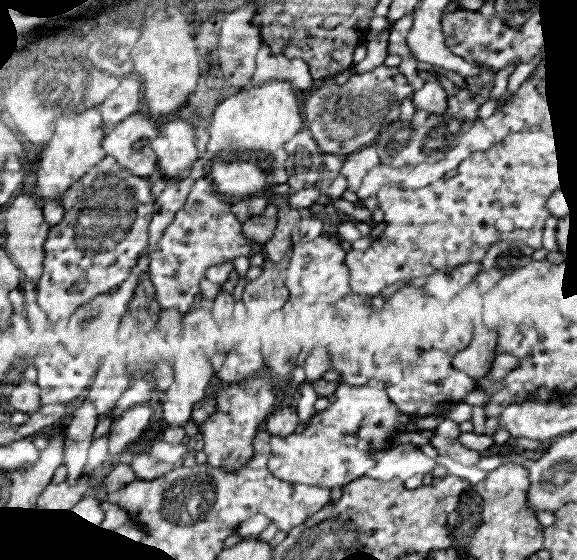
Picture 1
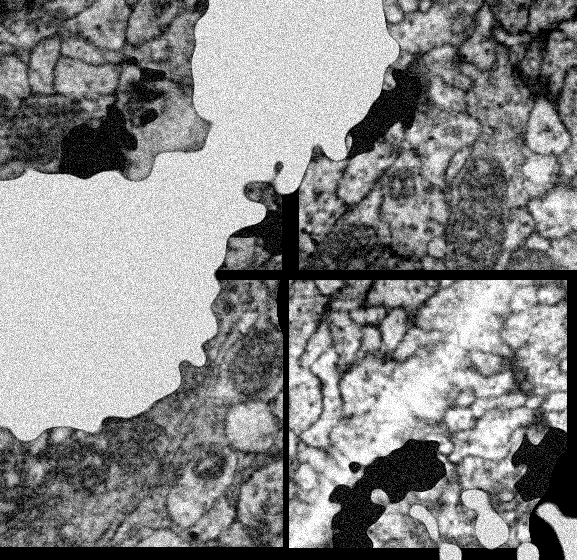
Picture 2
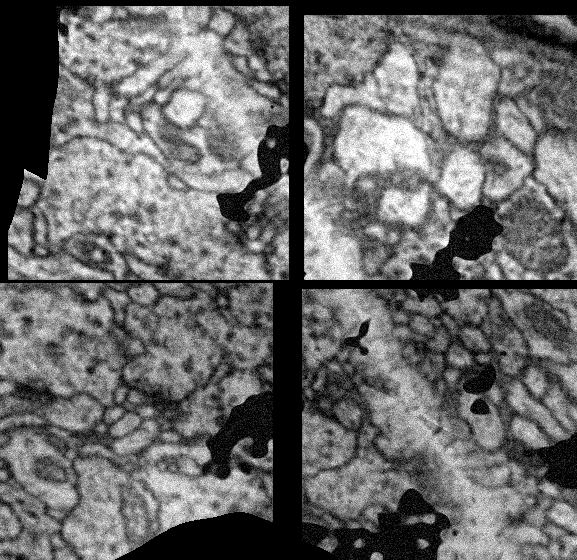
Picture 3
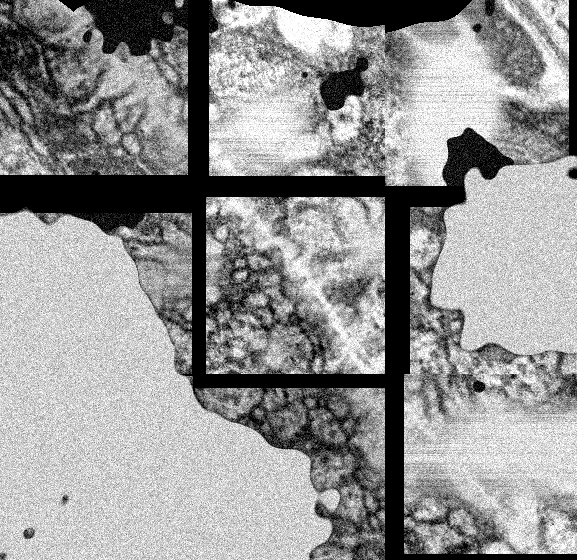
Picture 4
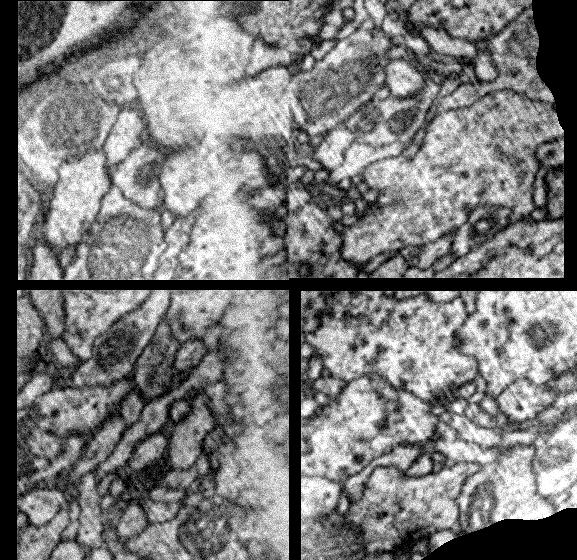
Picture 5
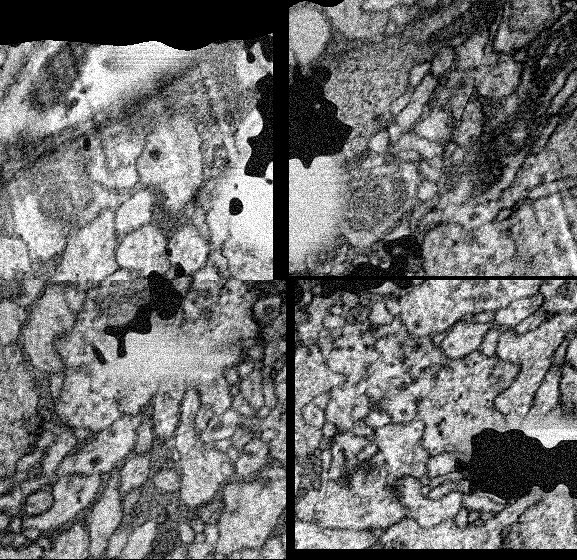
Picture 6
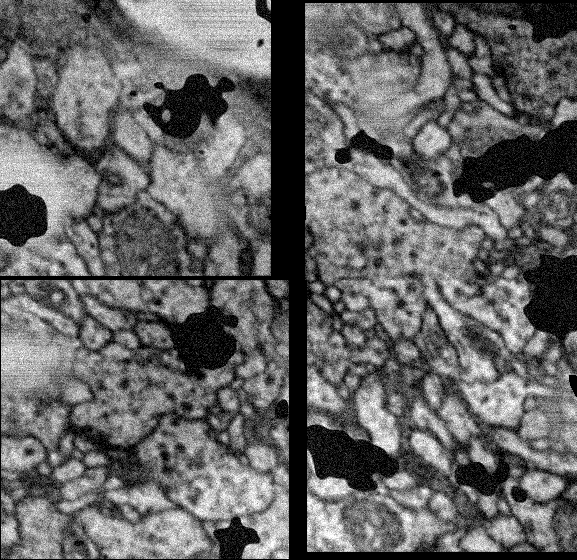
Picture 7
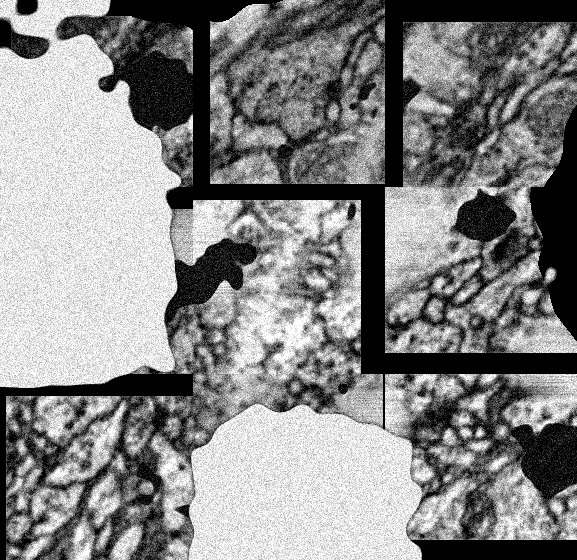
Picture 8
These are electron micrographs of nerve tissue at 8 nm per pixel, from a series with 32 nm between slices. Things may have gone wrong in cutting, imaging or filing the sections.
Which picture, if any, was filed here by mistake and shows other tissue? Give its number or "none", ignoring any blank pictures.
2

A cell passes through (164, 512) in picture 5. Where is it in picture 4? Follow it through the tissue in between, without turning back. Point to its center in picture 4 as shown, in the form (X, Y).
(429, 510)

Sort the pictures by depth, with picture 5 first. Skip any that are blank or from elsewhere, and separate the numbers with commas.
5, 3, 7, 1, 8, 4, 6

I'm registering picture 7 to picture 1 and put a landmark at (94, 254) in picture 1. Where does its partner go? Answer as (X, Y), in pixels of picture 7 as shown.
(480, 284)

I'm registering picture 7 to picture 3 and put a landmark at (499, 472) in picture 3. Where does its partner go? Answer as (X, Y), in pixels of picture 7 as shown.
(419, 498)

